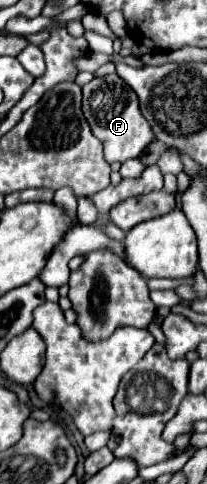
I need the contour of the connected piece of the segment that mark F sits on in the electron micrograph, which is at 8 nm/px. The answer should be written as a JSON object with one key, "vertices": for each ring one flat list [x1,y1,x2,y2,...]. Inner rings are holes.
{"vertices":[[117,74,93,78,89,84,83,86,83,114,91,126,91,132,103,142,105,160,109,164,139,158,145,148,155,142,155,134,149,122,139,112,137,94]]}

